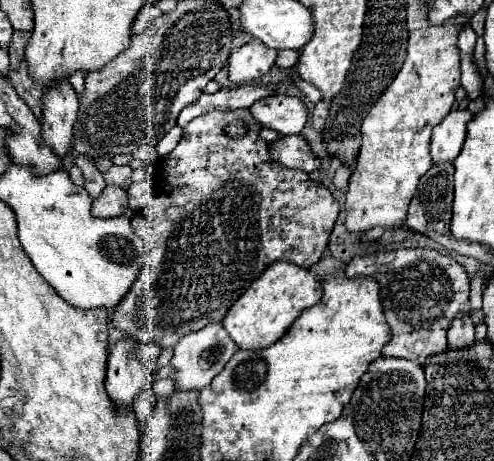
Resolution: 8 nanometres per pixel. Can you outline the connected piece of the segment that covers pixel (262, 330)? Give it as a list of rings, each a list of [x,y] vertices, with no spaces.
[[[278,260],[276,264],[270,264],[254,280],[254,284],[246,288],[244,296],[240,296],[240,300],[232,304],[222,324],[242,350],[262,350],[280,340],[284,332],[292,326],[292,322],[300,316],[300,312],[308,306],[314,306],[320,298],[322,286],[310,270],[286,260]]]

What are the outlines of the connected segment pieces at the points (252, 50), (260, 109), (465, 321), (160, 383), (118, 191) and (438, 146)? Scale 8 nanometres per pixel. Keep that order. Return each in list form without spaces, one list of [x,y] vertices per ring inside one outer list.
[[[252,38],[240,50],[232,52],[228,70],[232,84],[248,84],[262,78],[276,62],[278,52],[260,44],[260,40]]]
[[[276,94],[268,100],[260,100],[250,108],[252,116],[264,126],[272,128],[280,134],[300,134],[306,120],[308,120],[308,108],[300,98]]]
[[[458,314],[448,328],[448,344],[462,348],[474,342],[474,322],[470,314]]]
[[[158,378],[156,384],[154,384],[154,394],[156,396],[170,396],[174,392],[174,380],[170,378]]]
[[[106,186],[104,192],[92,202],[92,214],[98,218],[114,218],[128,208],[128,194],[120,186]]]
[[[452,110],[432,132],[430,156],[434,162],[454,162],[466,138],[466,124],[472,114],[468,110]]]

